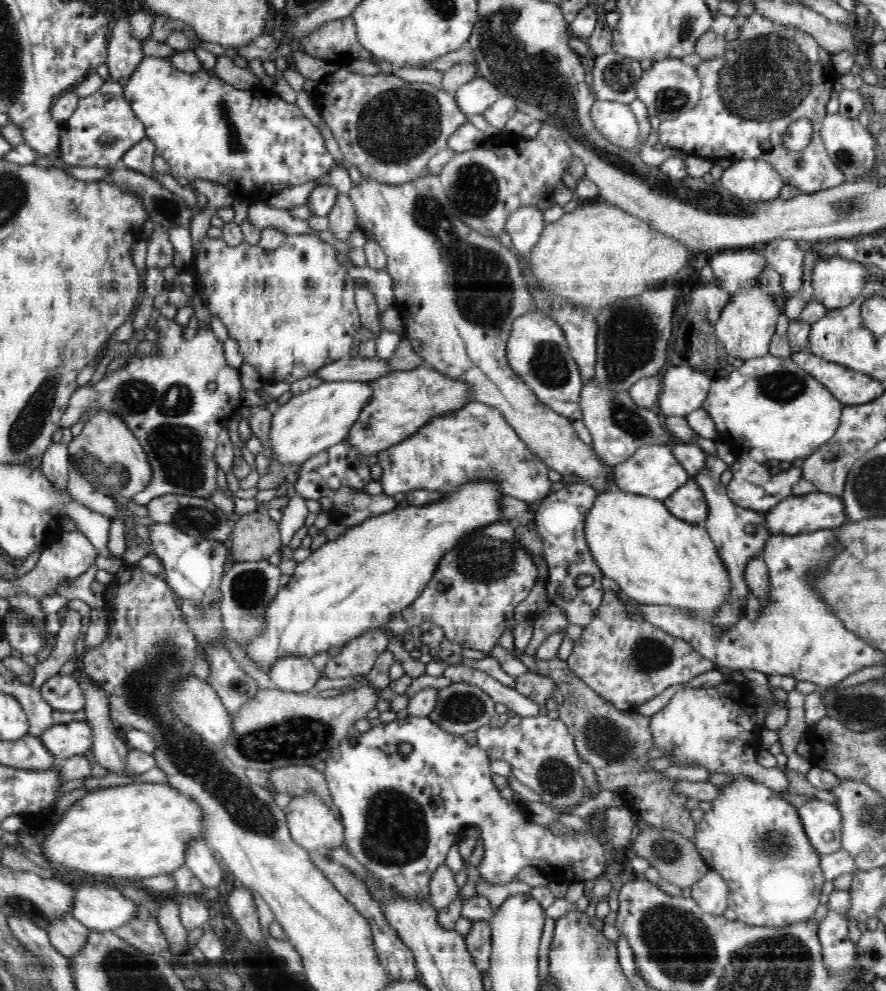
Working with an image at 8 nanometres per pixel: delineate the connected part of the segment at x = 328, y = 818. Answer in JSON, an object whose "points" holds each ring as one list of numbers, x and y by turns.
{"points":[[308,791,292,799,283,811,292,839,313,855,343,844,342,821,316,793]]}

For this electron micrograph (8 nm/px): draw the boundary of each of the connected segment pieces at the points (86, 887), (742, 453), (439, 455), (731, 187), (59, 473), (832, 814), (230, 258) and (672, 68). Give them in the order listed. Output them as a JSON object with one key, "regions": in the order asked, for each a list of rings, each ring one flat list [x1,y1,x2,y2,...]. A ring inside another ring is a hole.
{"regions":[[[86,878,71,884,74,889,73,917,90,930,112,931,137,915,137,906,116,887]],[[768,353,766,356,758,356,758,358,745,360,729,375,720,378,720,380,711,381,710,390,708,391,706,400,702,403,702,408,708,411,711,418,714,420,716,426,716,437,713,440,728,442,730,446,732,446,733,454,736,455,736,460,728,468,728,473,732,474,731,480,726,486,729,497,732,499,732,502,742,508,762,512,769,511,781,500,792,495,792,484,794,484,794,480,792,480,792,478,788,478,788,472,780,471,777,474,771,474,769,470,770,466,765,465,765,463,772,459,779,461,793,461,796,458,805,458,810,456,814,449,821,447,822,444,826,444,826,442,834,436,834,433,839,428,841,422,842,408,844,408,844,405,839,400,836,400,836,397,834,397,834,395,822,383,818,382,818,379,815,379,814,376,810,375,810,373,800,368,798,364,791,359,791,357,776,357]],[[474,400,454,412,448,412,446,416,430,420,430,423,420,431,414,432,412,436,394,446,381,450,377,456,378,463,382,467,379,480,383,488,382,493,388,496,394,497,398,492,405,493,414,489,447,493,456,490,462,482,481,481,482,479,488,483,496,483,502,494,528,503,536,502,536,500,542,501,551,494,549,468,531,452,518,433,507,424,498,409]],[[754,158,738,160,738,162,732,163,724,171,720,184,730,194,738,195,739,200,751,200,752,204,756,204,760,200,763,200,763,202,776,200,784,186,782,178,768,162]],[[53,442,42,455,40,469,54,487,68,491,68,465,68,445]],[[811,799,799,807,799,817,812,847,821,855,842,849,842,815,839,808,819,799]],[[313,234,287,236,284,244,275,248,273,251,264,251,259,244,250,245,244,240,232,247,226,245,226,241,222,237,210,238,205,236,197,252,193,254,193,260,185,266,183,272,193,276,197,288,207,298,208,310,212,315,216,315,222,320,224,326,228,329,229,337,236,340,239,346,239,352,243,358,243,364,249,364,249,366,254,367,260,373,260,379,265,384,276,384,276,382,292,384,296,380,302,380,302,378,312,376,320,368,324,368,324,366,328,366,328,364,332,364,332,362,336,362,338,359,345,358,350,344,354,340,354,334,361,328,361,320,355,303,358,280,351,278,346,267,336,261,337,253,332,245,322,241,318,236]],[[668,58,653,61,650,69,645,70,635,86,637,98,647,106,649,116,654,122,674,120,678,114,692,110,701,94,701,80,695,68,686,65,680,59]]]}

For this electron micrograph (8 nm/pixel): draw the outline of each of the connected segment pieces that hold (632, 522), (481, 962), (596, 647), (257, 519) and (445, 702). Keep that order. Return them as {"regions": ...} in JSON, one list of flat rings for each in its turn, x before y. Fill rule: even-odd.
{"regions":[[[622,490,616,491,606,491,601,492,593,502,590,510,587,512,587,517,585,520,584,534,593,554,596,564,600,567,600,570,605,574,606,577,614,579,620,586,621,590,626,593,634,602,642,605,670,605,673,607,684,607,686,610,690,611,691,616,695,620,700,621,710,621,718,612,718,608,722,604,729,602,729,592,731,589,731,584,729,581,729,576,726,570,725,565,722,562,721,556,717,551,716,545,713,543,713,540,710,538,708,531,705,529,703,524,688,523,684,520,678,519,674,516,666,505,664,501,654,499,650,496,644,496,639,494,632,494,630,492,624,492]],[[473,920,471,927,465,936,467,949,470,951,474,964,478,967,480,974,488,974,491,957,491,928,486,920]],[[612,590,604,592,598,612,594,614,594,620,583,627,582,636,574,643,574,650,567,659,567,666,603,700,622,711,634,712,670,686,688,683,695,676,715,669,715,665,708,658,693,650,684,639,667,634,664,630,649,624,648,621,631,618,624,605,620,603,620,598]],[[266,512,242,515,232,532,230,556,236,561,261,561,281,550,279,525]],[[453,683,439,690,439,698,428,719,450,734,475,731,496,716,495,701,474,684]]]}

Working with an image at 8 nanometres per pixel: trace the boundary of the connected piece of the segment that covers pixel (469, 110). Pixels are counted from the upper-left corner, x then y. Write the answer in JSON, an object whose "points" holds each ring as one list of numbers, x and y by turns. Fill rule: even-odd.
{"points":[[477,76,463,84,456,92,458,108,467,116,483,114,498,98,498,89,484,77]]}

